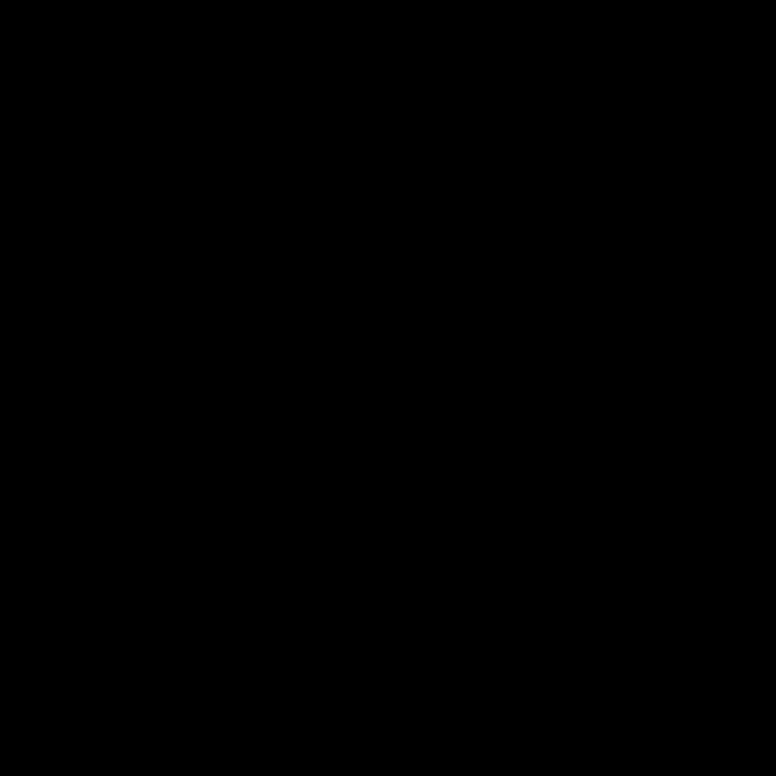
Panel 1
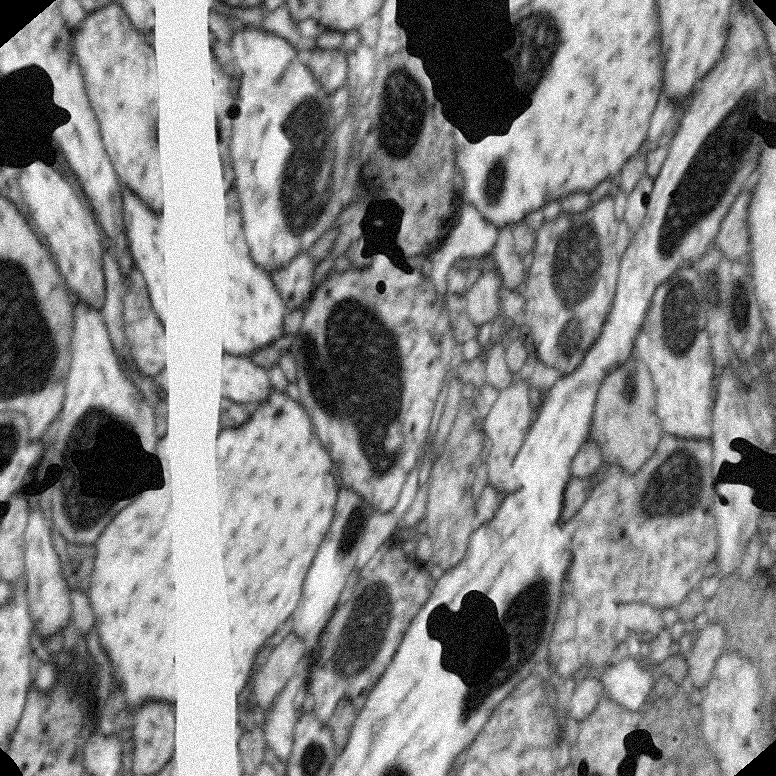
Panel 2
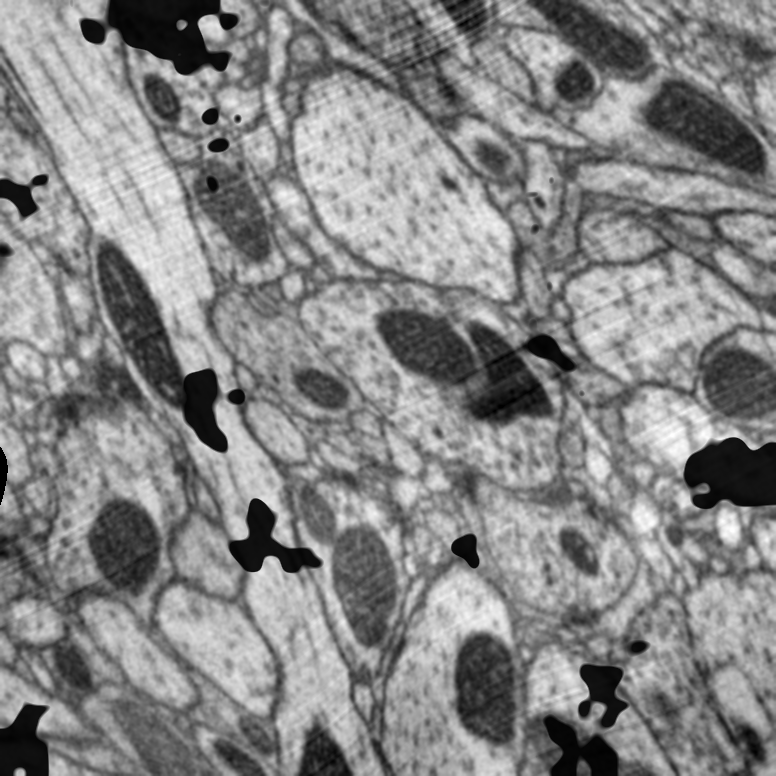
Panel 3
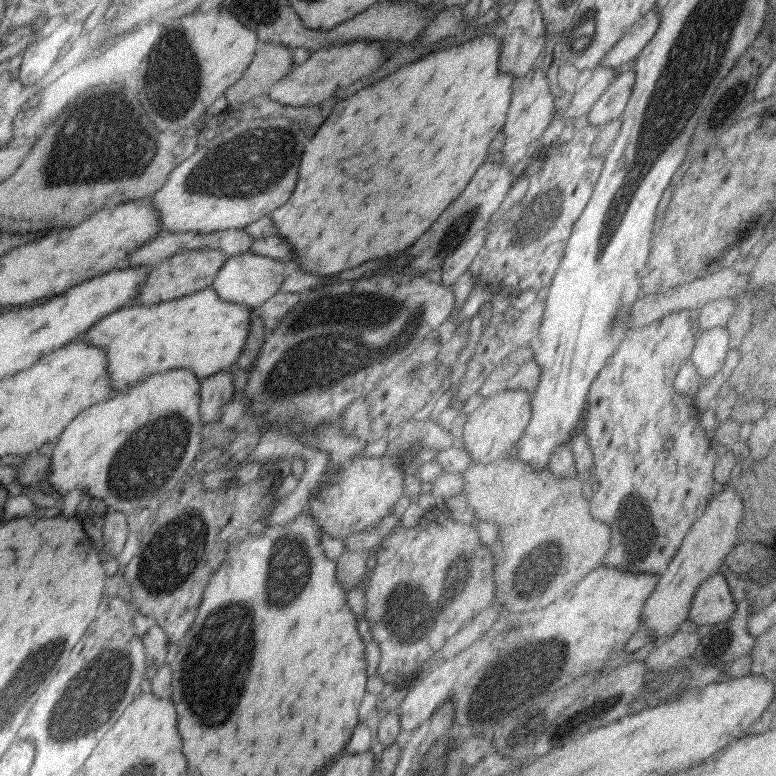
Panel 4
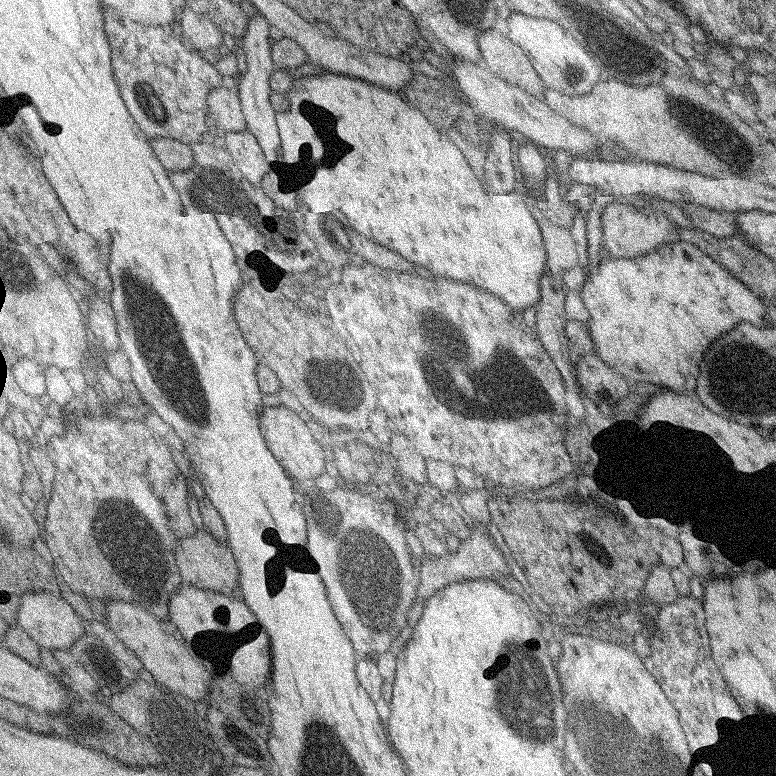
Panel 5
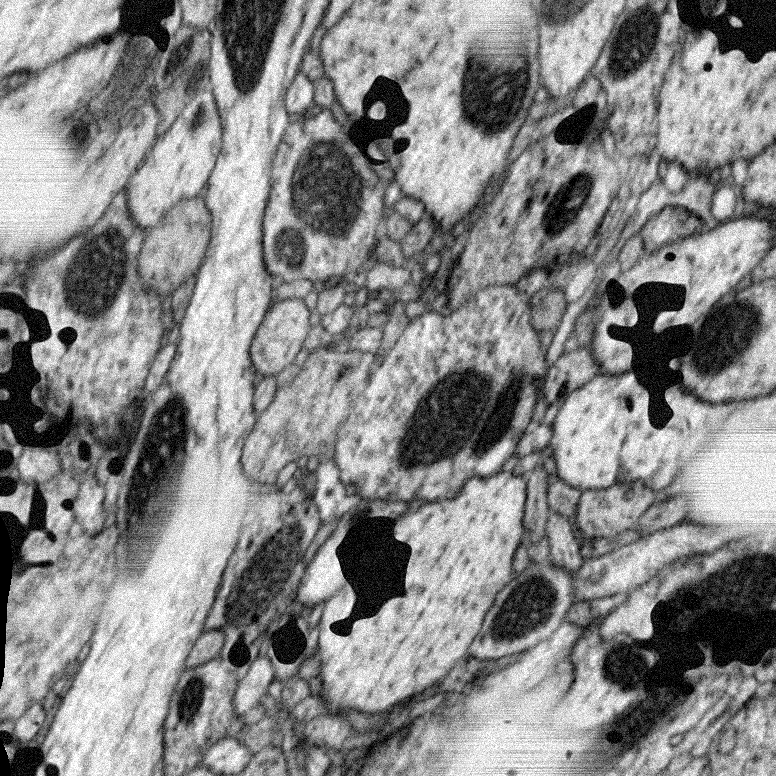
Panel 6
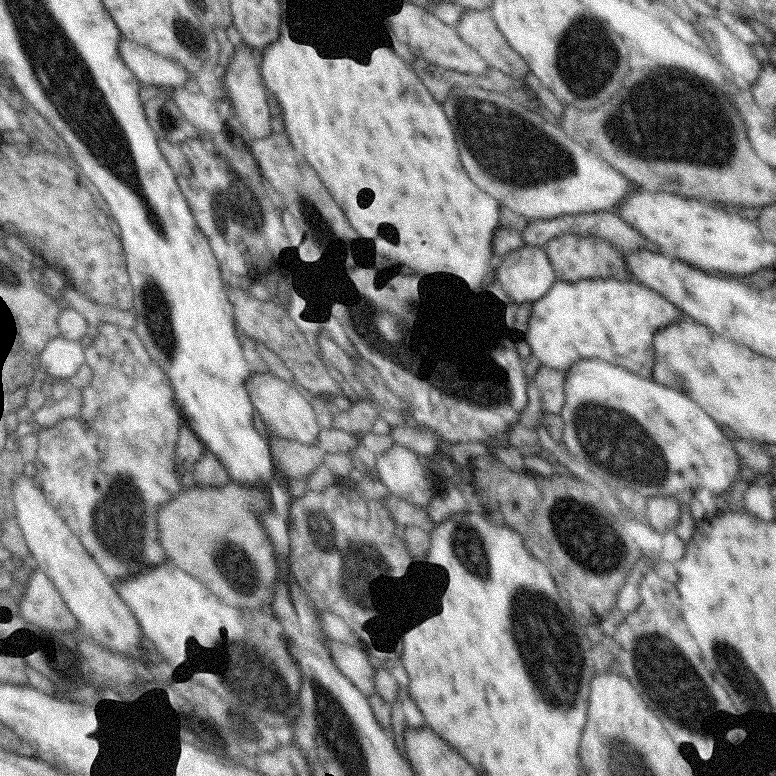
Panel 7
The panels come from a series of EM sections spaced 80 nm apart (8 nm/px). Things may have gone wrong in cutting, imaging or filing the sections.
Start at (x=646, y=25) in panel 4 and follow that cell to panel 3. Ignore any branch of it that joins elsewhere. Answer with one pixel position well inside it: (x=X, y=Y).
(x=205, y=27)

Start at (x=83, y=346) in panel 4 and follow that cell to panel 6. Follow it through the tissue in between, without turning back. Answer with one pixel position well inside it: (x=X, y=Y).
(x=747, y=343)

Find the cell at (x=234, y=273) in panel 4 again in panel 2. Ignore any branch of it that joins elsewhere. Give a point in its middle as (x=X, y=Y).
(x=243, y=379)

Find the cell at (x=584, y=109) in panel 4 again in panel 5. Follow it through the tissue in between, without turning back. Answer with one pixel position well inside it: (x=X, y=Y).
(x=226, y=107)

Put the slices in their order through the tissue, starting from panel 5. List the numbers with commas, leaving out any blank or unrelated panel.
5, 3, 6, 2, 7, 4

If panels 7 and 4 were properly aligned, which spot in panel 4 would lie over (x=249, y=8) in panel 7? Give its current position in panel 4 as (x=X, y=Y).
(x=524, y=39)

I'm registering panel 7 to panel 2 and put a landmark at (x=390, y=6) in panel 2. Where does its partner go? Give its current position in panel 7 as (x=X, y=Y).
(x=673, y=595)

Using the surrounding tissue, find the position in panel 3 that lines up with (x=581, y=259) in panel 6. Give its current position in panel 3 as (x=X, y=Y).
(x=596, y=495)

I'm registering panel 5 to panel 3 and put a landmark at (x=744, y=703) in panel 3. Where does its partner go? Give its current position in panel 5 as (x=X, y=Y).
(x=758, y=685)

